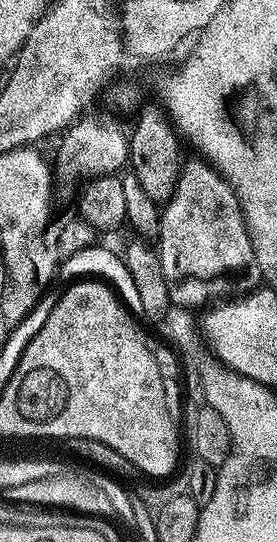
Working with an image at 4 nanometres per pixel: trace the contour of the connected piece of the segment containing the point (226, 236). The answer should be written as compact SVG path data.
M197 160L184 161L175 194L164 205L161 234L155 241L170 301L190 300L193 304L201 300L197 280L213 280L253 264L253 247L235 194L215 168Z

